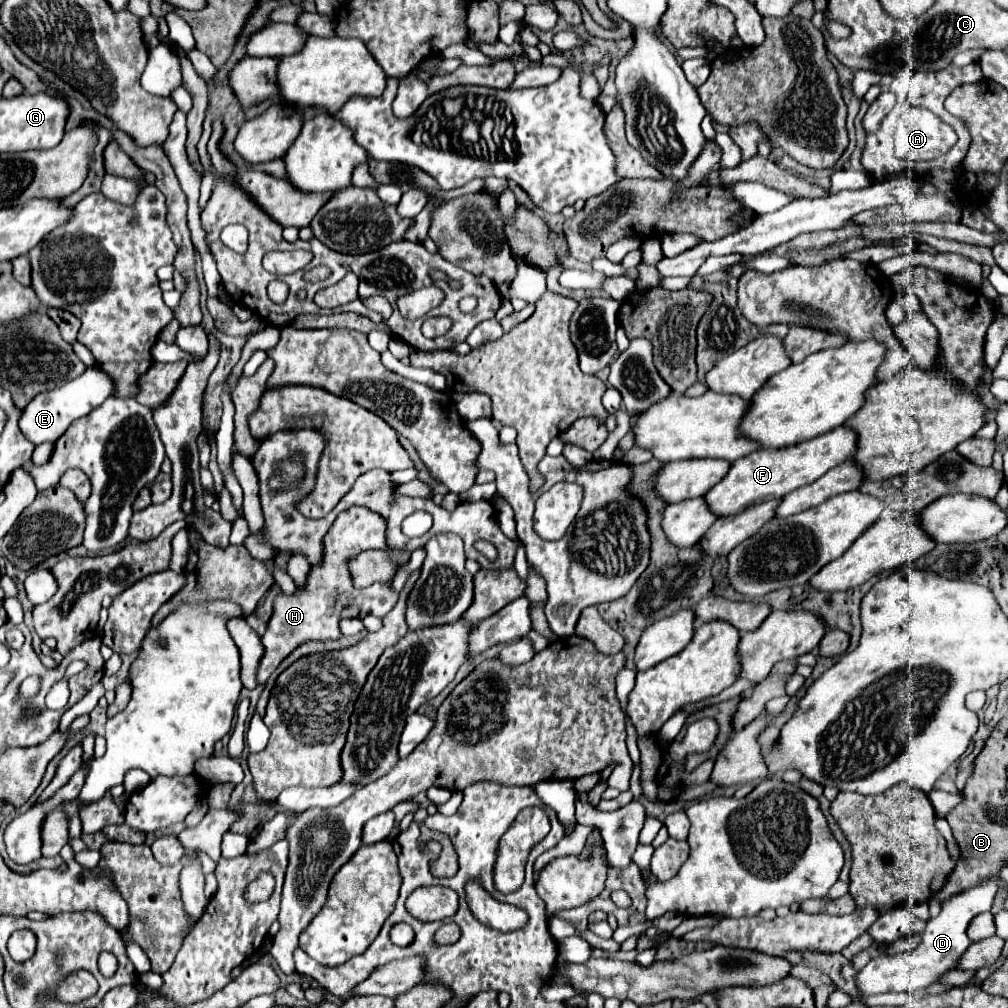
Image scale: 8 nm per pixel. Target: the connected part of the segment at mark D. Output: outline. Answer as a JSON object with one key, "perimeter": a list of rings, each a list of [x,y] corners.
{"perimeter":[[[992,876],[990,880],[950,896],[936,918],[930,918],[926,924],[926,930],[922,932],[922,942],[908,954],[896,954],[896,956],[878,956],[872,958],[864,970],[858,972],[856,982],[862,996],[882,994],[882,992],[916,992],[920,988],[928,988],[930,984],[938,982],[948,970],[954,970],[958,966],[960,956],[970,946],[970,938],[966,936],[966,928],[970,920],[982,912],[988,912],[994,900],[996,890],[1000,888],[1000,876]]]}

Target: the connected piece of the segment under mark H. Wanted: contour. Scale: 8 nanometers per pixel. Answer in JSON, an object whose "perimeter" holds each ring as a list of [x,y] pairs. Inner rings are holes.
{"perimeter":[[[352,506],[338,514],[336,522],[324,536],[324,558],[320,566],[312,566],[308,572],[308,582],[304,588],[296,586],[294,594],[278,594],[274,600],[274,612],[270,616],[268,628],[262,636],[262,644],[266,648],[264,658],[258,666],[258,684],[266,684],[270,674],[278,668],[278,664],[290,656],[300,644],[310,640],[338,640],[340,620],[342,618],[364,618],[368,614],[386,616],[398,600],[398,592],[392,588],[392,580],[374,582],[366,588],[356,588],[352,582],[352,574],[348,570],[348,562],[366,550],[354,548],[356,544],[364,546],[382,546],[386,544],[386,520],[382,514],[372,512],[366,506]]]}

